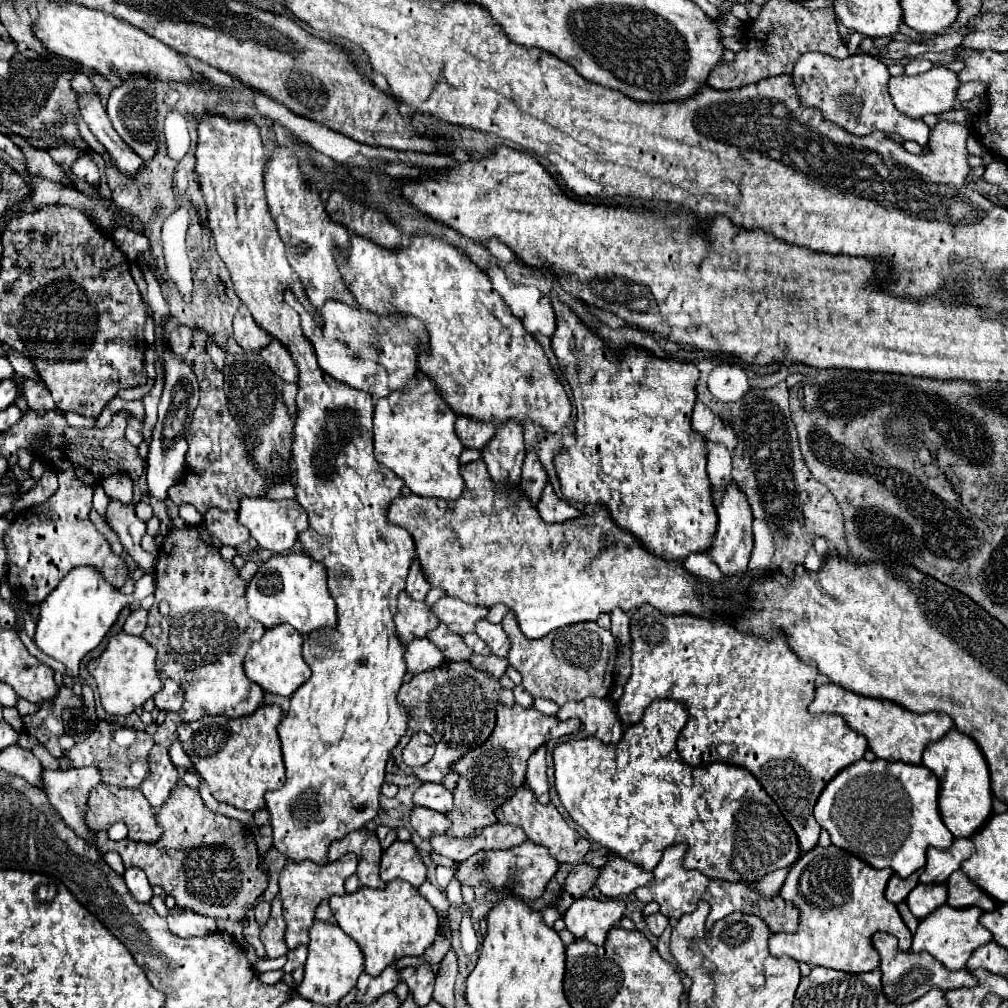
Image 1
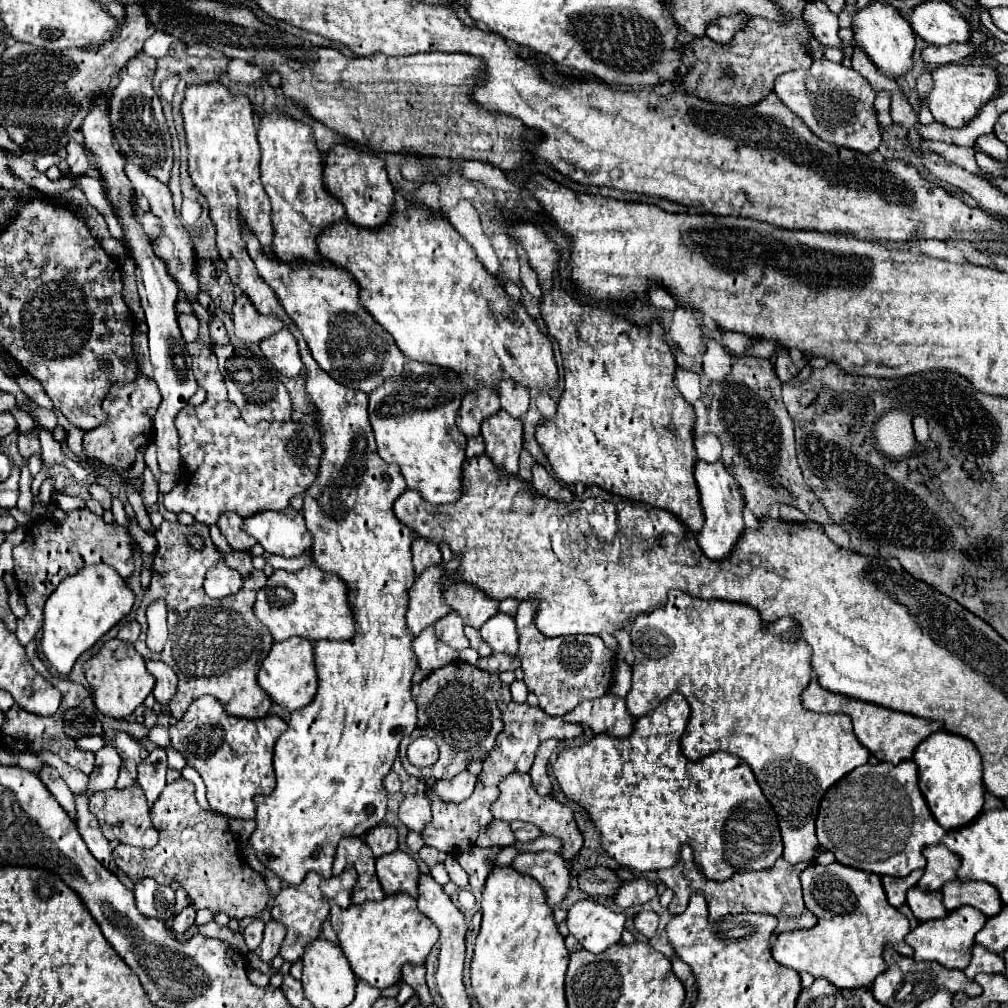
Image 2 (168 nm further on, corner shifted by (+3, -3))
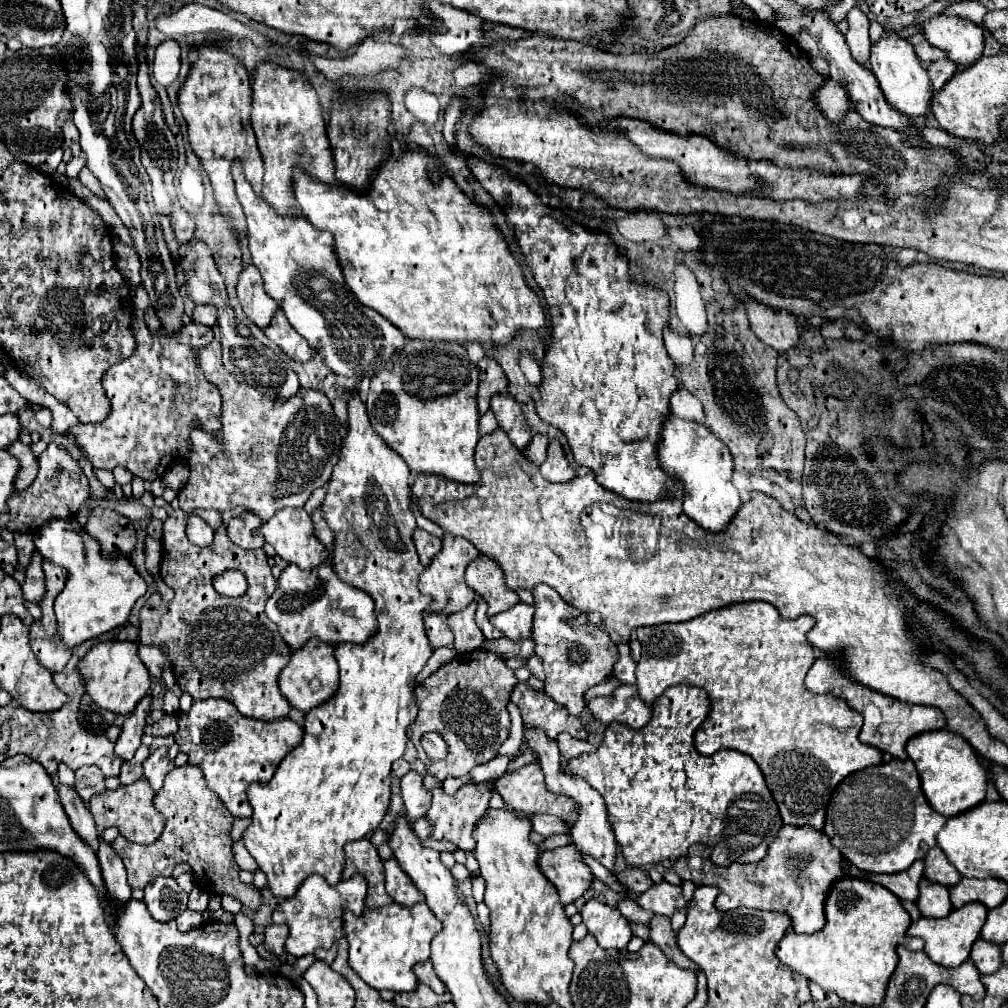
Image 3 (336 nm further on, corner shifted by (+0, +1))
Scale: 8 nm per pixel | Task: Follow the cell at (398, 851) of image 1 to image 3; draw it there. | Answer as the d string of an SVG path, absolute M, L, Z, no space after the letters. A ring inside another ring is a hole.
M394 858L384 862L386 868L386 892L394 898L394 902L402 906L414 906L418 902L424 902L424 894L412 884L406 872L398 868L398 862Z

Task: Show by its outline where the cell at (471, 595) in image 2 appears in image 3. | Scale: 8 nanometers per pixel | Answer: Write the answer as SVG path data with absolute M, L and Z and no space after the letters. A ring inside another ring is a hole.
M478 556L466 570L466 582L468 586L482 598L486 598L488 602L488 616L494 616L498 612L504 612L508 608L512 608L520 598L514 590L508 590L504 584L504 572L500 570L500 566L496 566L496 560L488 558L488 556Z

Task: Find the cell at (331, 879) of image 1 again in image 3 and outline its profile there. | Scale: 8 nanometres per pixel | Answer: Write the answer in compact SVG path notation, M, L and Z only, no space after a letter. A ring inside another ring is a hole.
M318 874L304 880L304 884L298 888L296 896L280 902L276 908L276 914L272 916L272 922L284 922L290 928L290 936L286 940L286 952L296 958L302 958L320 948L328 950L344 926L344 918L342 918L344 910L350 910L356 916L360 916L366 906L364 896L366 896L366 884L360 874L352 876L350 880L338 882L336 886L328 884Z

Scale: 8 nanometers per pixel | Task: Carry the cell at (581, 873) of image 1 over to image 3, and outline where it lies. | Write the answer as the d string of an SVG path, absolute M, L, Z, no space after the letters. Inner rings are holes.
M626 868L626 870L618 872L616 878L618 878L624 886L628 886L630 892L636 892L636 894L646 892L646 890L654 884L654 882L650 880L648 872L642 870L642 868Z

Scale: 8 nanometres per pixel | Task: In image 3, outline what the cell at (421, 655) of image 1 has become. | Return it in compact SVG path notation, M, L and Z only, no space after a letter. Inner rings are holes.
M442 612L426 614L424 624L426 624L426 632L428 632L428 638L430 638L430 644L434 648L452 646L454 638L452 638L452 630L448 628L448 614L442 614Z

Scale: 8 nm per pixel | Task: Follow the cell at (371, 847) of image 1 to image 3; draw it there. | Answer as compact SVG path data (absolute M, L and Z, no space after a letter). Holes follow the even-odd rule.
M362 838L356 842L350 842L344 846L346 860L352 872L352 866L358 874L362 874L368 882L368 896L366 906L368 908L382 908L392 904L394 900L384 890L384 866L376 852L376 848L370 844L370 840Z

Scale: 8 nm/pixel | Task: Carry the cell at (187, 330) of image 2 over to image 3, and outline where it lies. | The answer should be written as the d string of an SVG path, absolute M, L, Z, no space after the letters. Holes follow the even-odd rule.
M204 304L204 306L196 306L194 308L194 314L192 314L192 320L194 322L200 322L200 324L204 324L204 326L216 326L216 320L218 320L218 316L216 316L216 306L212 306L212 304Z

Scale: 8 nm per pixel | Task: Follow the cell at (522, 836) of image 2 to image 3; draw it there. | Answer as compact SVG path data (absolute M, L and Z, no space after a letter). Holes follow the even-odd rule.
M538 814L532 816L532 826L538 834L542 836L554 836L554 834L568 834L570 832L570 824L564 824L564 820L560 820L558 816L548 816L548 814Z

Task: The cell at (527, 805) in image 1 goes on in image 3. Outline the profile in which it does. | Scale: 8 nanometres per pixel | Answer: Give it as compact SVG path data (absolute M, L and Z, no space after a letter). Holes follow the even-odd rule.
M536 762L522 766L512 774L500 776L494 786L506 806L512 810L524 810L526 814L554 814L564 818L568 824L574 824L578 816L572 800L548 792L544 774Z

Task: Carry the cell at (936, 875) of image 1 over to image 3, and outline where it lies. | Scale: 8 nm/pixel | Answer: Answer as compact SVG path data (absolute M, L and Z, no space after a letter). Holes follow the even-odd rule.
M934 846L928 850L928 856L926 856L926 870L924 870L924 876L932 882L938 882L938 884L944 884L944 886L954 886L960 882L960 872L948 862L946 854Z

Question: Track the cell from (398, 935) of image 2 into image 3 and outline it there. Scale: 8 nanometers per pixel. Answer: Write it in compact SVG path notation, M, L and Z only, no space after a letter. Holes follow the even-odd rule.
M420 902L414 904L412 908L400 906L400 904L390 904L374 910L364 910L362 916L354 916L352 912L344 914L344 932L350 942L350 968L374 990L392 990L392 992L414 992L418 986L418 978L414 976L412 968L418 962L426 962L430 958L430 942L432 938L440 932L442 924L440 920L432 914L432 910Z

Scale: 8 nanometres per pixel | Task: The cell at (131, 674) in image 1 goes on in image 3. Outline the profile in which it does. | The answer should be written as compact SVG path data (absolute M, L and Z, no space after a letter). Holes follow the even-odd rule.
M100 642L92 646L86 656L78 662L76 670L86 680L84 688L90 698L116 714L130 714L136 704L150 692L150 674L138 658L138 646L134 642Z

